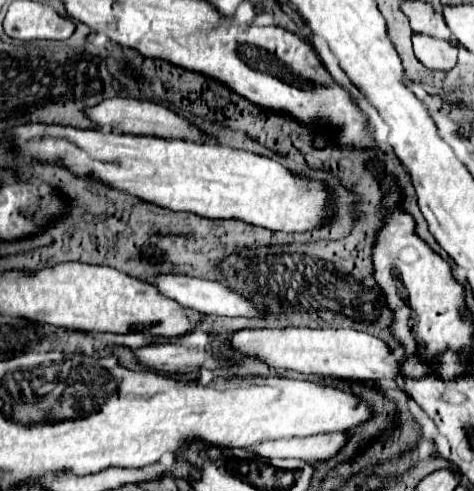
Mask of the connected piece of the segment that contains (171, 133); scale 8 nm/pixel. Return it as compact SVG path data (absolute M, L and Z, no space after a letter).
M107 98L107 100L99 102L99 106L91 106L91 110L87 110L87 118L91 118L91 122L95 122L95 126L99 126L101 130L209 142L209 138L201 136L197 130L193 130L189 126L187 120L183 120L175 112L167 110L165 106L159 106L159 104L153 104L153 102L141 102L141 100L133 100L133 98Z

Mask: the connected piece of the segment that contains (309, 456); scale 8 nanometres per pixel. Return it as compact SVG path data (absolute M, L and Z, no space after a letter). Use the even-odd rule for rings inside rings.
M343 432L305 436L305 438L285 438L263 442L261 446L251 448L255 454L265 458L301 458L301 460L325 460L339 452L345 444Z

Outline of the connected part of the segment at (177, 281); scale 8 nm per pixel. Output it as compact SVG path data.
M159 274L153 280L147 280L147 284L155 286L163 296L181 302L181 306L193 306L201 314L221 314L221 316L259 314L259 310L255 310L247 298L227 290L225 286L219 286L219 282L191 276Z

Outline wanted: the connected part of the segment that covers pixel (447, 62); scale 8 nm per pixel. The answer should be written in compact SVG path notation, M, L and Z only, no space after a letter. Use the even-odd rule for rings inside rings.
M415 34L413 50L415 50L417 60L429 70L449 72L457 66L457 48L451 46L449 42L423 36L423 34Z

